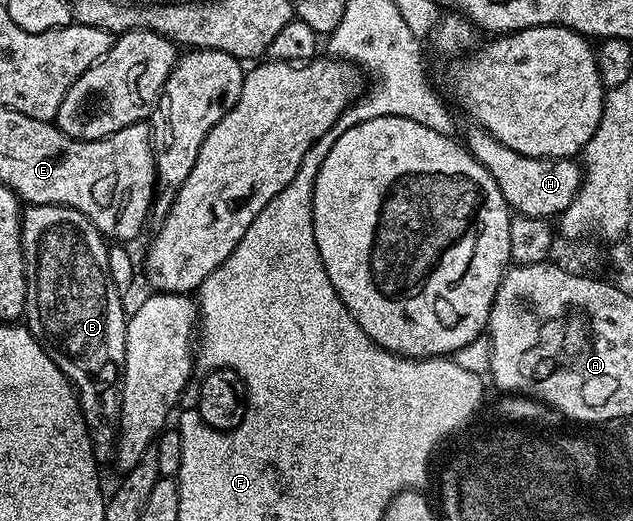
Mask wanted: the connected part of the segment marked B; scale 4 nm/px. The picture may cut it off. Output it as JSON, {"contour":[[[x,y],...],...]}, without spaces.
{"contour":[[[30,204],[21,214],[21,245],[27,278],[24,323],[29,333],[45,347],[51,362],[73,383],[87,434],[93,439],[97,463],[108,465],[113,458],[117,427],[121,425],[121,369],[125,367],[127,308],[121,305],[122,293],[118,292],[115,282],[111,282],[106,237],[79,210],[58,204]]]}

